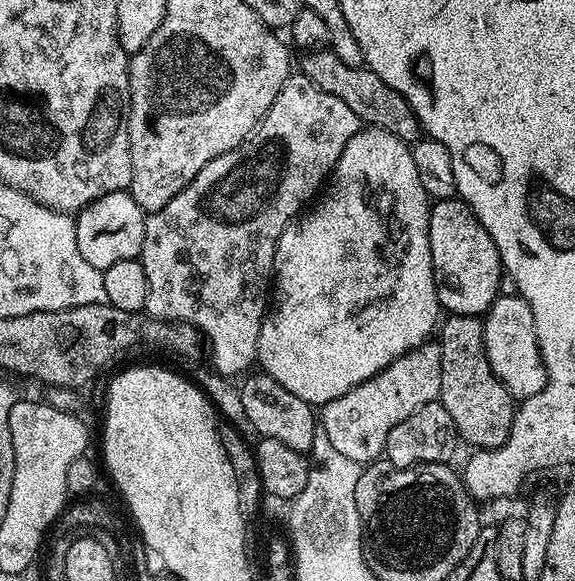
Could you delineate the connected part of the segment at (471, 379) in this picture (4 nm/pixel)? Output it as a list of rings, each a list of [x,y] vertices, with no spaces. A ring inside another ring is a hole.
[[[449,314],[446,319],[446,322],[444,319],[439,326],[441,344],[439,348],[439,356],[441,357],[441,396],[439,401],[443,404],[443,408],[447,408],[447,416],[451,416],[457,429],[457,437],[464,445],[466,442],[469,448],[494,450],[509,439],[515,399],[510,396],[509,389],[497,379],[487,360],[485,341],[483,340],[484,321],[471,314]]]

